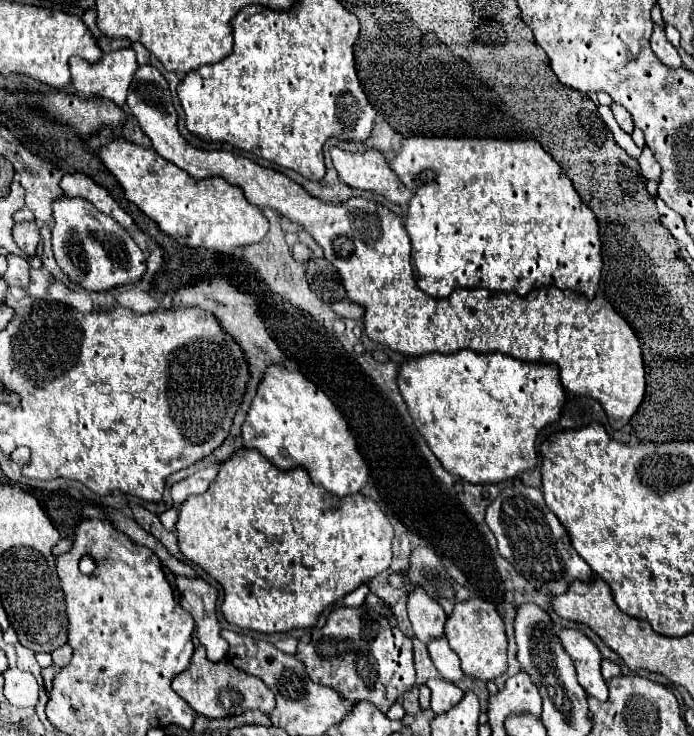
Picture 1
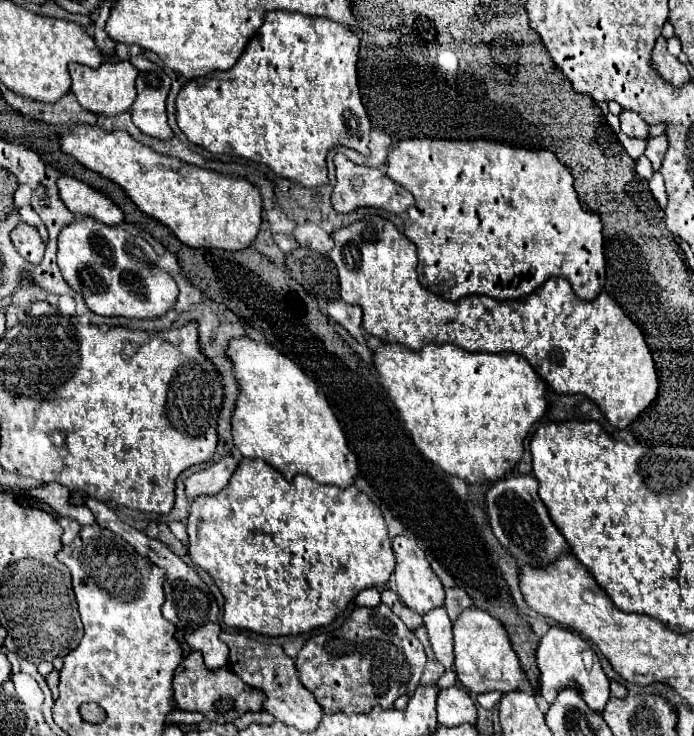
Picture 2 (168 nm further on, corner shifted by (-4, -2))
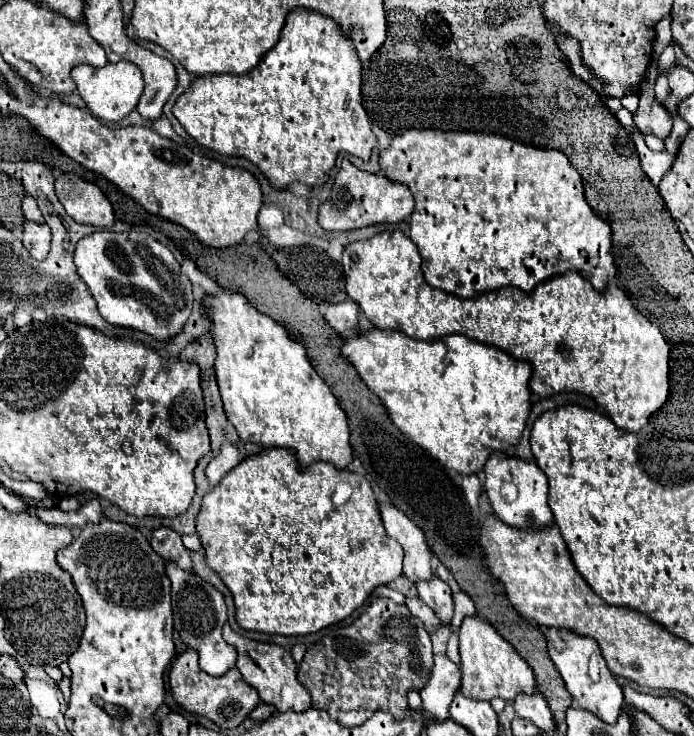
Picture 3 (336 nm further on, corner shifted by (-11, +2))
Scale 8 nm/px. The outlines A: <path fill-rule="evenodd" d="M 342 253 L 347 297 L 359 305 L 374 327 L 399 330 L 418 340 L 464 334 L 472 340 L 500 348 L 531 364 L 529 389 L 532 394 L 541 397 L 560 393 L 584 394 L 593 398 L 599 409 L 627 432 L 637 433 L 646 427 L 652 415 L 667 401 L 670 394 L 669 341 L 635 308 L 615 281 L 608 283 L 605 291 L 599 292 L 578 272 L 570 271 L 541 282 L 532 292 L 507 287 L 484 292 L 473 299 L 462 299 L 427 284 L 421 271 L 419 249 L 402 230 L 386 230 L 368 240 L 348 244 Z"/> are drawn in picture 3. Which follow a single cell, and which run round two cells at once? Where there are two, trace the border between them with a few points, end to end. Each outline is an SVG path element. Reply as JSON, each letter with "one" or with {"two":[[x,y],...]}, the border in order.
{"A":"one"}

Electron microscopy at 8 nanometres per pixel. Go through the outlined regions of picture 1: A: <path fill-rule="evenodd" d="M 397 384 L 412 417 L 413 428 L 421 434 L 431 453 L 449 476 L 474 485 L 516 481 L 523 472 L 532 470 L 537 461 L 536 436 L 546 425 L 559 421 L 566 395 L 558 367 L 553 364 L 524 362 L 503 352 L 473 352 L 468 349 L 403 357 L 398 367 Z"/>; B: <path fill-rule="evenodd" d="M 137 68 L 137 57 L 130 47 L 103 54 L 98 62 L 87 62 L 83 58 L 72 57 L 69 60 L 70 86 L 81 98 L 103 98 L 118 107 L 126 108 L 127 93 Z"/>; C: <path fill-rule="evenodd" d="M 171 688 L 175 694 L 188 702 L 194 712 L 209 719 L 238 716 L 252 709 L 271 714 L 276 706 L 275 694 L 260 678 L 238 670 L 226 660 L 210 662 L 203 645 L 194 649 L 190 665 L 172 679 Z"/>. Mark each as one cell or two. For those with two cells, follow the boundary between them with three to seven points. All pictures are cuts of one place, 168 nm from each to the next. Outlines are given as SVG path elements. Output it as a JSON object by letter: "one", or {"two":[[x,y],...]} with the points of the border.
{"A":"one","B":"one","C":"one"}

